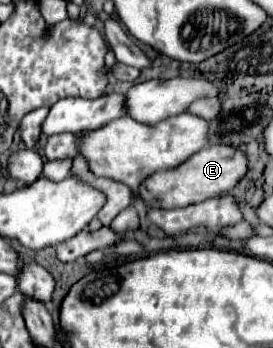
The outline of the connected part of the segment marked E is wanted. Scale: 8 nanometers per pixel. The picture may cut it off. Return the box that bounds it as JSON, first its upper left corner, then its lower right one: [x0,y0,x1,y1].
[140,145,248,207]

